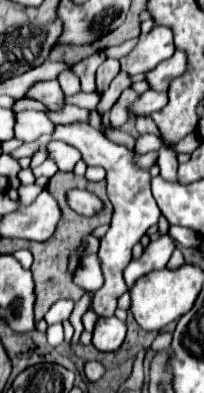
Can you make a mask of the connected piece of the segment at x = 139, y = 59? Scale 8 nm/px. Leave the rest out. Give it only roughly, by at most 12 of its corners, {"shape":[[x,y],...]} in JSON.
{"shape":[[156,25],[120,59],[128,75],[174,55],[172,31]]}

